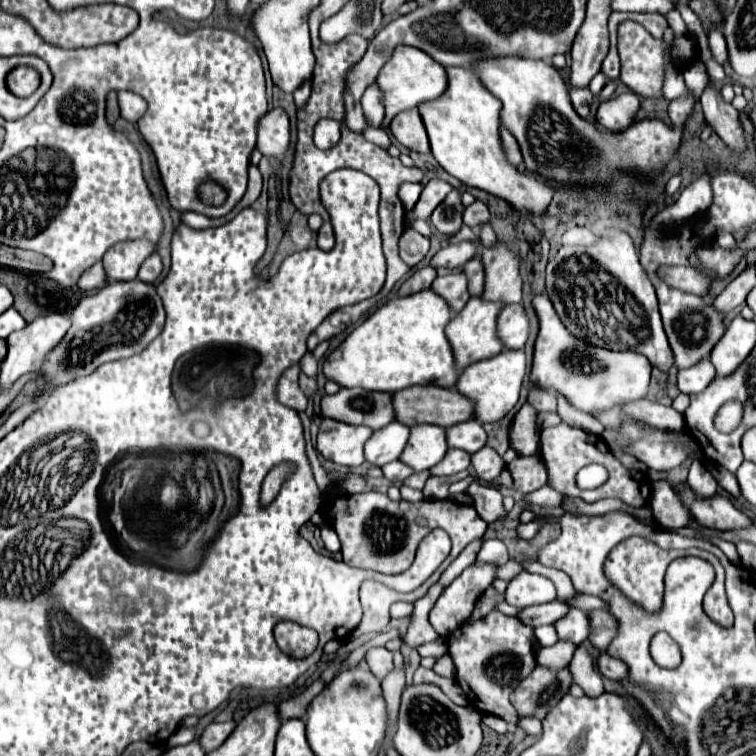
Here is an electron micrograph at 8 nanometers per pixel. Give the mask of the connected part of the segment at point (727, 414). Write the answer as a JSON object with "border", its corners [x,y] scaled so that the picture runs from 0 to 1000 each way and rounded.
{"border":[[[967,530],[964,536],[959,536],[951,546],[948,546],[948,552],[946,552],[946,565],[951,567],[951,570],[967,570],[967,567],[972,567],[975,562],[978,562],[978,552],[980,552],[980,538],[972,533],[972,530]]]}

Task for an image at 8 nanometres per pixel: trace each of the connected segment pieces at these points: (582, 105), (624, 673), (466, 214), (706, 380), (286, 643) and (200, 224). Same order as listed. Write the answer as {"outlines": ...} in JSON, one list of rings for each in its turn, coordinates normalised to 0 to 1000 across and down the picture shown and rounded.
{"outlines":[[[[779,115],[774,116],[754,116],[754,134],[755,139],[758,139],[758,144],[761,144],[761,149],[769,155],[769,157],[774,157],[776,152],[779,152],[779,134],[782,134],[782,128],[784,128],[784,123],[779,120]]],[[[795,864],[790,882],[792,882],[792,890],[800,893],[803,898],[811,898],[811,901],[827,901],[827,898],[832,898],[829,880],[824,880],[821,872],[813,872],[813,869],[803,866],[803,864]]],[[[626,266],[620,274],[612,279],[612,295],[620,300],[634,300],[636,295],[647,292],[647,276],[639,266]]],[[[930,478],[930,483],[917,483],[914,488],[901,488],[898,499],[896,499],[896,509],[901,515],[901,520],[927,520],[930,512],[935,512],[940,507],[940,501],[946,499],[946,485],[940,483],[940,478]]],[[[369,821],[364,827],[364,845],[366,853],[388,866],[388,869],[406,869],[421,853],[421,839],[409,829],[385,824],[385,821]]],[[[324,261],[311,271],[311,276],[306,282],[300,282],[298,287],[274,287],[274,284],[266,284],[266,282],[258,282],[258,279],[247,279],[242,282],[242,295],[250,298],[250,300],[258,300],[258,303],[274,303],[274,300],[290,300],[290,298],[298,298],[300,292],[306,292],[319,276],[324,274]]]]}

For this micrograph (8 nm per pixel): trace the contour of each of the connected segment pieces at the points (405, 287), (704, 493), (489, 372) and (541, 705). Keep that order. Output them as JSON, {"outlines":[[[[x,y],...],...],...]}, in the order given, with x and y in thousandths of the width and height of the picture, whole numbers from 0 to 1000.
{"outlines":[[[[560,353],[560,356],[552,356],[528,382],[528,390],[546,390],[546,388],[554,388],[560,382],[567,382],[570,374],[575,372],[578,361],[573,353]]],[[[919,610],[914,615],[909,639],[911,639],[911,644],[914,644],[914,649],[919,652],[922,660],[940,660],[940,657],[948,655],[948,636],[925,610]]],[[[665,462],[660,470],[631,478],[631,480],[620,483],[618,488],[612,488],[612,499],[607,499],[607,509],[602,509],[602,512],[615,525],[623,525],[626,530],[631,530],[631,541],[628,541],[631,557],[652,560],[652,557],[660,557],[663,552],[668,552],[684,536],[694,488],[697,488],[697,478],[694,478],[692,462],[684,462],[684,464]]],[[[710,880],[710,885],[687,903],[687,911],[681,911],[676,925],[681,927],[687,946],[705,946],[718,951],[721,943],[753,917],[755,906],[758,893],[753,888],[753,880],[737,888]]]]}

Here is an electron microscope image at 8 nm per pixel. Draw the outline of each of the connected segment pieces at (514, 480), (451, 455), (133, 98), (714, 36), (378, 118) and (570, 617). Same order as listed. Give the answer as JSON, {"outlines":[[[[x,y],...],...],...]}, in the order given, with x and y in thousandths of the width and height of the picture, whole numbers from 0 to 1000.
{"outlines":[[[[713,602],[702,604],[684,604],[673,615],[665,618],[657,634],[649,636],[655,644],[671,644],[681,652],[702,652],[724,642],[724,623],[718,607]]],[[[594,594],[591,604],[586,604],[586,610],[575,618],[570,618],[570,628],[602,628],[612,620],[618,620],[623,615],[623,602],[610,597],[610,594]]],[[[160,120],[157,142],[160,142],[160,155],[165,155],[173,163],[181,163],[187,157],[187,152],[194,147],[194,134],[189,128],[184,128],[181,123]]],[[[943,38],[938,44],[938,65],[940,65],[940,73],[946,75],[946,81],[951,86],[959,86],[959,81],[962,81],[962,60],[959,60],[956,44],[951,38]]],[[[496,110],[488,112],[480,131],[478,131],[478,136],[480,136],[480,147],[483,147],[485,160],[491,160],[491,163],[496,163],[496,168],[501,168],[507,155],[509,155],[507,120],[501,118],[501,112],[496,112]]],[[[755,806],[755,811],[750,811],[750,816],[745,816],[745,821],[734,824],[739,845],[755,848],[761,853],[771,851],[779,843],[779,829],[782,829],[779,816],[769,806]]]]}

